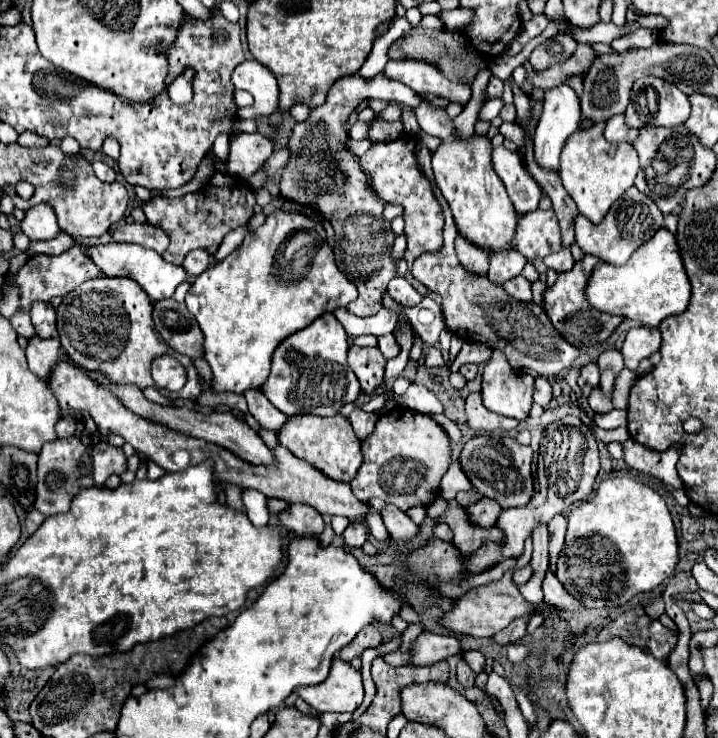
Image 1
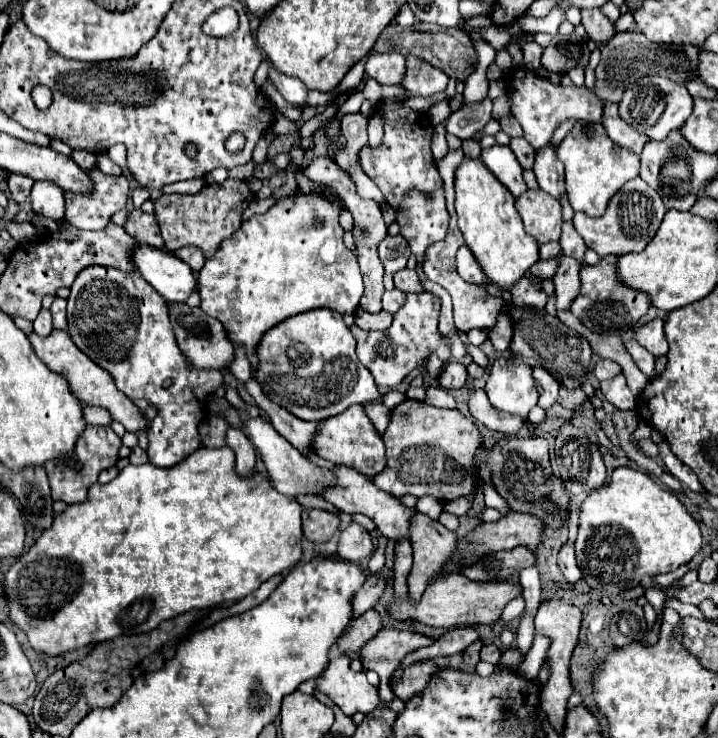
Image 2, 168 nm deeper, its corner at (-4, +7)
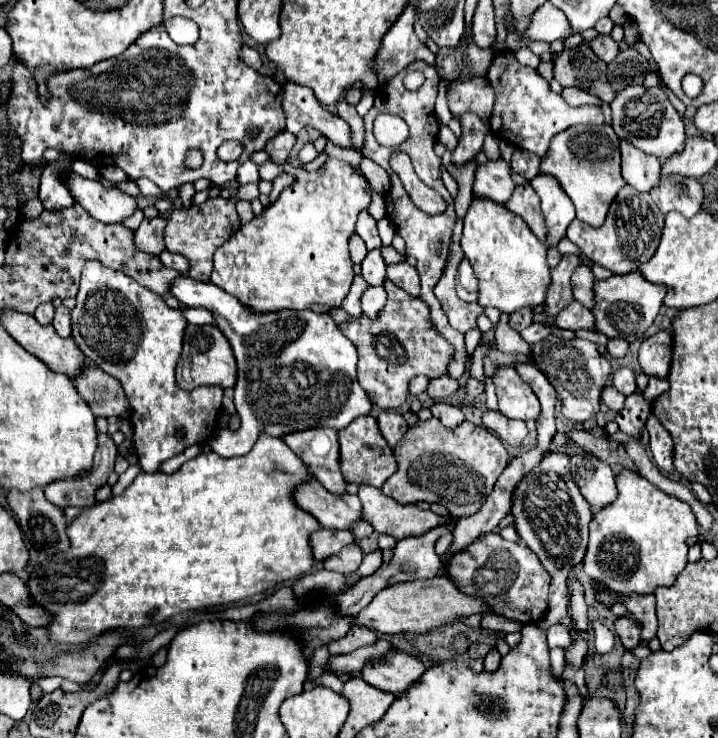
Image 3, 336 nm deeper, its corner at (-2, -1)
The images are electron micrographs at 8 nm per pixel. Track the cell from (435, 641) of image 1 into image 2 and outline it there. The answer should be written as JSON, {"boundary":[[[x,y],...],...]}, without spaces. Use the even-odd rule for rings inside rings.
{"boundary":[[[380,629],[358,653],[364,669],[376,671],[380,675],[379,695],[383,704],[389,703],[395,697],[390,689],[388,677],[400,665],[402,657],[410,651],[428,647],[432,639],[422,637],[412,631],[400,629]]]}

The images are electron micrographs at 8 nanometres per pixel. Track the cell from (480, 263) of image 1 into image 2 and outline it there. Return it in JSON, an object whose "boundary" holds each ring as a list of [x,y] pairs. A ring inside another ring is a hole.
{"boundary":[[[462,245],[458,249],[456,263],[458,263],[458,273],[464,281],[468,281],[468,283],[484,283],[486,281],[482,267],[478,265],[478,261],[474,259],[474,255],[470,253],[470,249],[466,245]]]}

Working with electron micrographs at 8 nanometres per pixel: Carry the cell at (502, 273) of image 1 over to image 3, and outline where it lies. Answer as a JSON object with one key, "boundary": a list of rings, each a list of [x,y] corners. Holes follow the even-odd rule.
{"boundary":[[[508,313],[500,315],[500,321],[494,325],[494,345],[502,353],[524,353],[530,357],[530,345],[522,339],[522,335],[508,325]]]}

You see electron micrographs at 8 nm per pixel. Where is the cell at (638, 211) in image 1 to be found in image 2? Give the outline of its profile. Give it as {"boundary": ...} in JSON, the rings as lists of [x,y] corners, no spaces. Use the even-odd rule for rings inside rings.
{"boundary":[[[640,177],[630,179],[608,203],[608,209],[602,217],[592,219],[584,213],[576,213],[572,223],[578,235],[586,241],[586,245],[596,251],[600,257],[608,255],[626,255],[632,251],[642,251],[652,237],[656,235],[662,219],[664,219],[666,207],[662,205],[662,199],[654,189],[650,189],[648,183],[644,183]]]}

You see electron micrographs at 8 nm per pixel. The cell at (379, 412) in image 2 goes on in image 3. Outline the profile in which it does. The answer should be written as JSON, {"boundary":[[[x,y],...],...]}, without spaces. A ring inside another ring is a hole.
{"boundary":[[[382,411],[378,415],[378,427],[380,427],[380,433],[382,437],[386,439],[386,443],[390,447],[394,447],[400,437],[406,433],[408,429],[408,423],[404,421],[404,417],[400,413],[394,413],[394,411]]]}

